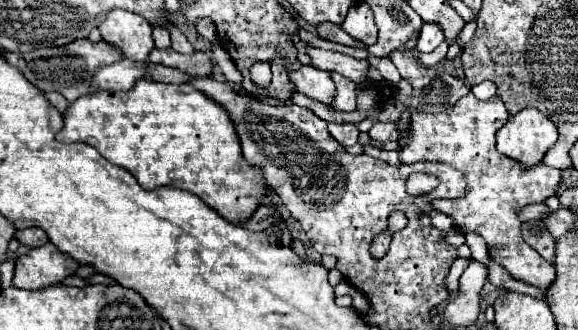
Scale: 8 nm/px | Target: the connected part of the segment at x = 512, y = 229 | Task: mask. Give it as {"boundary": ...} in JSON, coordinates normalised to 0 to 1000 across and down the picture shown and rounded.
{"boundary":[[[820,285],[796,297],[772,339],[744,345],[716,333],[709,352],[709,430],[689,467],[699,497],[744,485],[796,515],[810,545],[806,588],[789,606],[747,606],[751,636],[775,648],[796,703],[830,709],[844,745],[851,788],[872,806],[886,842],[924,861],[931,873],[948,873],[962,830],[958,800],[941,788],[907,733],[896,636],[958,594],[969,564],[972,521],[948,509],[938,491],[920,509],[907,509],[900,491],[875,479],[858,455],[858,394],[879,364],[879,352],[882,345],[865,297],[834,309],[820,297]]]}

